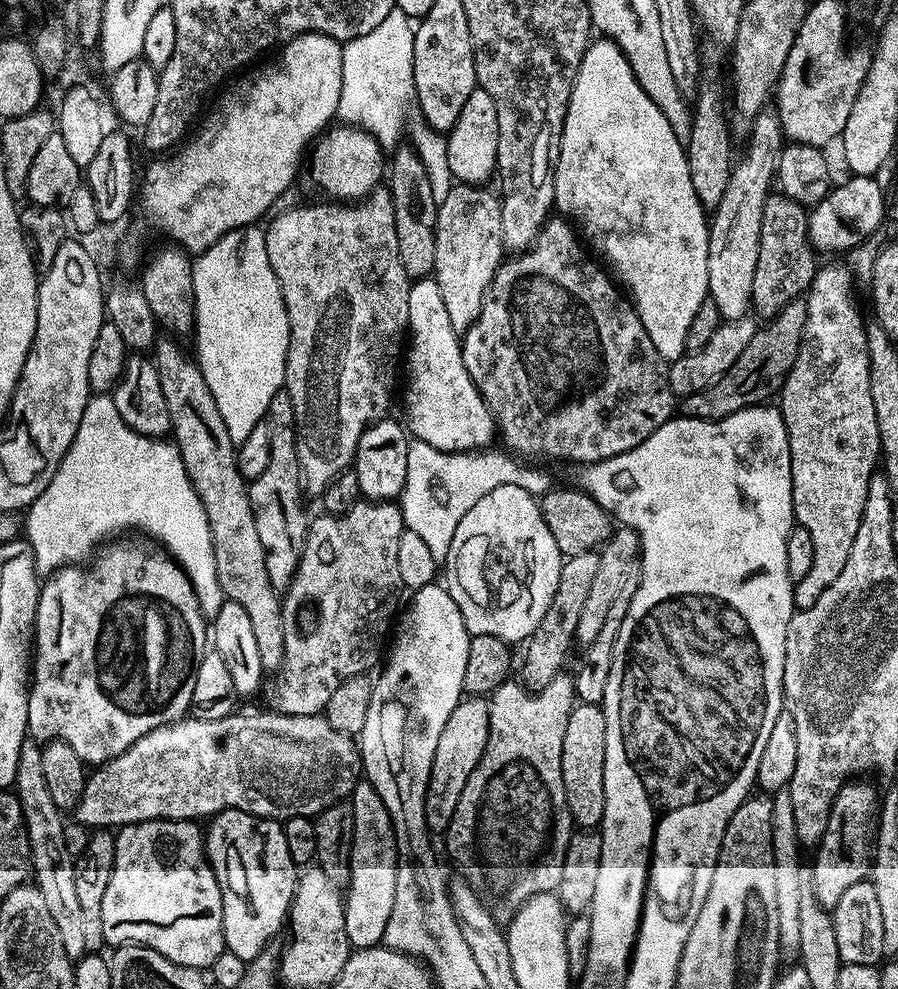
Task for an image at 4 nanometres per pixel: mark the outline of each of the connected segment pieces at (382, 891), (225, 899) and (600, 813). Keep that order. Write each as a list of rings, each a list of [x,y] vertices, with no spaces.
[[[364,780],[357,783],[350,803],[354,810],[354,842],[351,848],[351,878],[344,896],[347,938],[353,949],[375,948],[383,941],[386,924],[394,908],[397,844],[386,806],[383,806],[372,784]]]
[[[231,808],[211,817],[209,824],[212,825],[206,828],[206,851],[222,894],[224,947],[247,962],[258,958],[261,950],[275,941],[272,939],[276,931],[285,927],[292,896],[296,893],[298,866],[290,858],[286,834],[277,821],[265,820],[263,816],[252,816],[249,812]]]
[[[577,703],[566,722],[566,735],[562,738],[562,786],[566,790],[566,806],[570,806],[573,825],[580,830],[596,830],[604,823],[606,810],[606,786],[604,767],[606,766],[606,718],[599,704]]]

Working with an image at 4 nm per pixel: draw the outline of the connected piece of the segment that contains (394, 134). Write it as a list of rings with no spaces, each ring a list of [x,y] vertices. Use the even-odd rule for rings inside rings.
[[[389,18],[378,22],[378,26],[370,30],[368,36],[354,38],[343,45],[342,94],[336,115],[345,125],[355,126],[364,132],[369,132],[385,150],[395,149],[405,139],[404,123],[408,120],[408,107],[413,107],[416,95],[414,86],[415,37],[414,24],[411,19]]]

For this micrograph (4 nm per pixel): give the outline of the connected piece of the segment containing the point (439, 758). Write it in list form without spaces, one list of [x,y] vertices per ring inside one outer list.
[[[468,696],[461,699],[460,704],[454,706],[454,714],[446,718],[442,738],[438,738],[438,750],[434,750],[434,762],[430,766],[430,778],[426,786],[424,809],[429,832],[447,833],[450,818],[454,818],[454,810],[458,810],[458,798],[462,798],[462,790],[466,790],[466,782],[470,782],[470,774],[474,774],[474,766],[478,766],[482,750],[486,750],[489,726],[488,700],[482,696]]]

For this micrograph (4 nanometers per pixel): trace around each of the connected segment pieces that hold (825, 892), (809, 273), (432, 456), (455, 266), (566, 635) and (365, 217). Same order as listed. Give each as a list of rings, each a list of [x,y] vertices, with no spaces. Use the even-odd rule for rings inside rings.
[[[853,778],[840,787],[828,815],[826,830],[814,848],[816,861],[812,864],[810,887],[822,907],[829,910],[838,906],[842,894],[846,894],[854,882],[865,879],[870,872],[874,829],[882,800],[878,792],[876,796],[875,786],[864,780],[867,779]]]
[[[776,190],[762,206],[762,234],[758,238],[758,266],[754,266],[753,313],[770,322],[790,302],[801,299],[814,282],[818,271],[817,253],[808,240],[809,209]]]
[[[413,439],[408,445],[406,482],[398,503],[404,512],[405,529],[424,539],[426,546],[430,549],[430,554],[434,554],[437,562],[442,562],[448,557],[450,542],[454,542],[454,530],[458,530],[458,522],[466,518],[466,510],[470,510],[470,506],[475,506],[481,498],[486,498],[490,490],[498,490],[498,486],[522,486],[522,490],[539,498],[544,493],[552,491],[554,487],[554,481],[546,473],[539,472],[536,468],[527,468],[524,465],[527,463],[521,462],[515,455],[504,450],[492,451],[443,452],[418,439]]]
[[[453,183],[437,210],[435,230],[434,279],[450,314],[450,326],[463,334],[480,317],[486,290],[506,256],[499,195],[488,186]]]
[[[599,551],[569,556],[561,563],[558,590],[554,590],[554,598],[550,598],[550,606],[546,606],[546,614],[542,614],[542,622],[532,631],[526,641],[528,649],[524,652],[524,677],[522,683],[525,688],[537,692],[542,690],[554,678],[561,675],[565,669],[564,655],[574,648],[578,618],[582,615],[584,603],[593,579],[598,571]]]
[[[384,186],[375,188],[369,196],[355,202],[324,203],[328,204],[304,204],[301,208],[288,208],[285,212],[277,211],[267,221],[264,228],[266,258],[270,258],[274,278],[278,278],[278,286],[282,290],[282,298],[288,315],[288,357],[284,371],[284,388],[290,394],[290,402],[294,402],[296,449],[298,450],[302,488],[307,495],[309,492],[312,498],[320,497],[326,490],[326,486],[338,474],[349,471],[350,465],[356,459],[356,447],[362,434],[371,424],[375,424],[376,421],[383,420],[389,415],[388,407],[392,404],[392,383],[396,380],[396,359],[399,356],[401,359],[402,356],[402,341],[406,336],[408,311],[410,310],[410,279],[406,270],[403,269],[402,258],[398,254],[394,202],[389,189]]]

